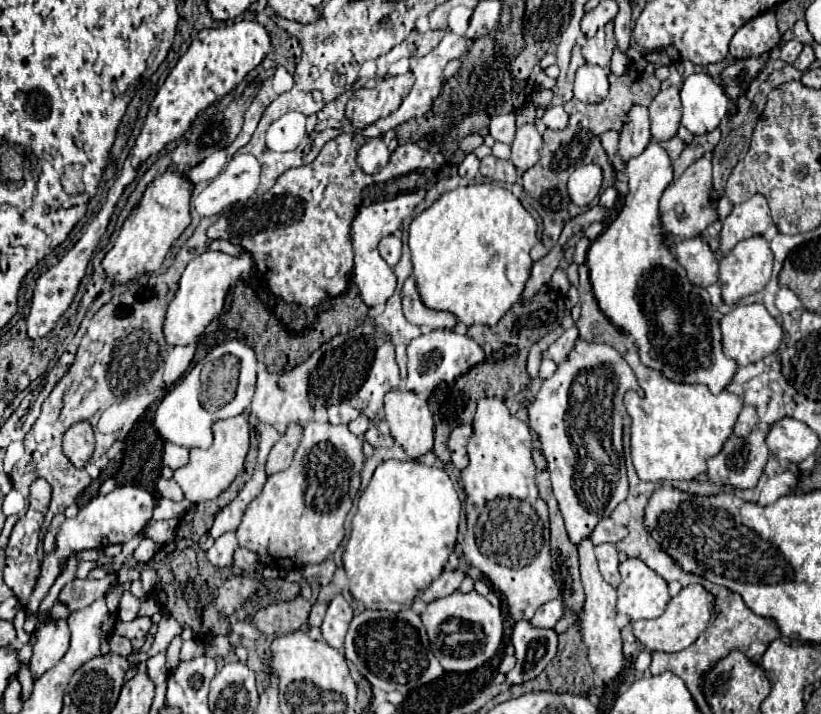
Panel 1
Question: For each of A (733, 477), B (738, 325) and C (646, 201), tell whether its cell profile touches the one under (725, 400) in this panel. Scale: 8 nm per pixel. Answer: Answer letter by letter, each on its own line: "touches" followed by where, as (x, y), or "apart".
A: touches (716, 454)
B: apart
C: touches (675, 381)

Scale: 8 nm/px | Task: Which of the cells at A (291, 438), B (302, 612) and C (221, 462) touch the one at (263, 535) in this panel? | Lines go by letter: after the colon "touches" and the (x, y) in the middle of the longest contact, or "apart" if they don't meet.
A: touches (292, 456)
B: apart
C: apart

